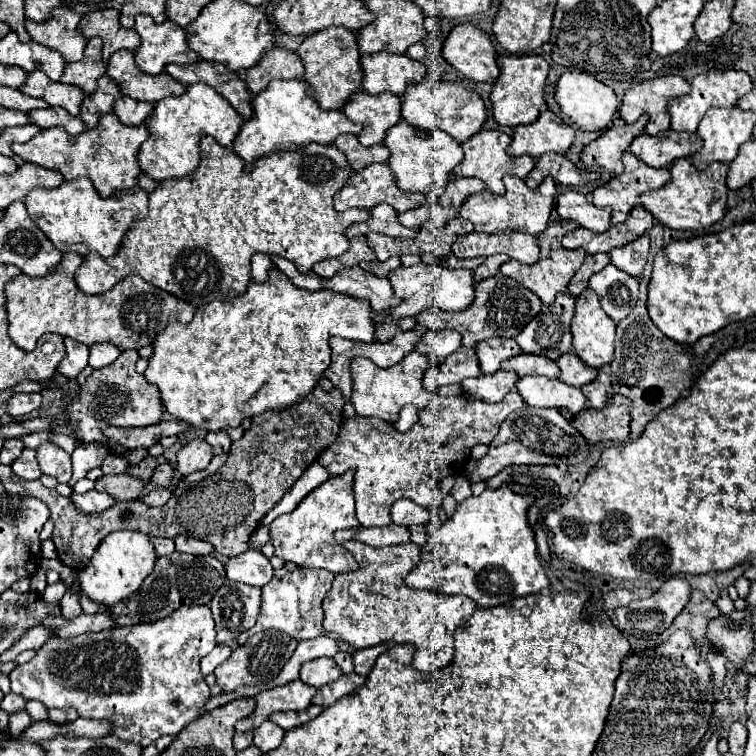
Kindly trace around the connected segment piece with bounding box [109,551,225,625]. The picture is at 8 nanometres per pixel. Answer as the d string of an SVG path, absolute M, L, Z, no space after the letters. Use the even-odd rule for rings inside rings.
M173 551L171 555L159 557L155 561L155 569L143 581L137 593L133 593L125 601L119 601L109 611L113 613L113 617L117 617L117 625L149 623L171 615L181 605L207 605L223 583L225 583L225 567L213 555L195 557Z

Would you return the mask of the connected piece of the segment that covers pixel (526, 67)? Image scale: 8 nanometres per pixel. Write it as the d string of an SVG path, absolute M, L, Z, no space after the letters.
M523 55L523 57L499 57L497 65L501 69L501 75L497 77L493 91L489 95L493 103L493 119L499 125L507 127L533 123L539 117L541 109L545 107L543 87L549 73L549 63L539 55Z

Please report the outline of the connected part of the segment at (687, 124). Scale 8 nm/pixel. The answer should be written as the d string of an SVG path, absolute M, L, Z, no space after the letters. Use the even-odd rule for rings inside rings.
M711 71L711 73L701 73L691 81L691 91L683 97L673 99L667 105L667 113L671 117L671 129L673 131L687 131L695 133L699 121L703 119L703 113L711 107L733 107L743 95L747 95L753 89L751 77L743 71Z

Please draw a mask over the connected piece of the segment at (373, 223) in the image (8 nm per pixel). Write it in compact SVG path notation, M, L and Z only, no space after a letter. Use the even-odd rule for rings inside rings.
M379 203L369 213L371 213L371 217L367 221L369 231L377 231L377 233L383 233L383 235L395 237L395 239L413 239L417 235L417 229L407 229L407 227L399 225L397 211L389 205Z

